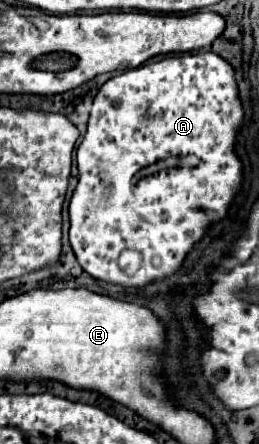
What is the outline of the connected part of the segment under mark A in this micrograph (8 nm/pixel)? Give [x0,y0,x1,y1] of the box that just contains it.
[70,52,242,286]

